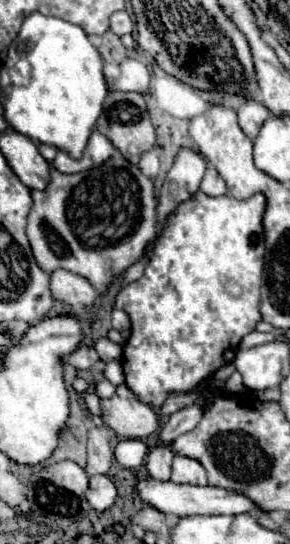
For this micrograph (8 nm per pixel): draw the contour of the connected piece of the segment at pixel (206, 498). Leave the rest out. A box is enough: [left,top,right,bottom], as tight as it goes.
[134,478,254,516]

